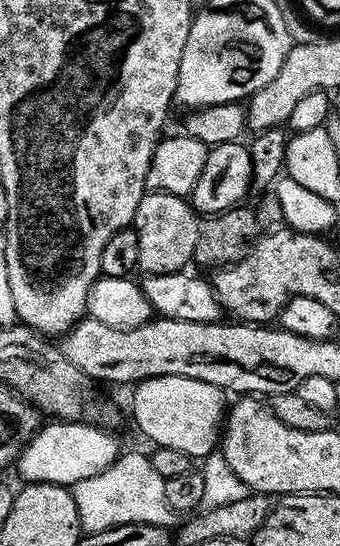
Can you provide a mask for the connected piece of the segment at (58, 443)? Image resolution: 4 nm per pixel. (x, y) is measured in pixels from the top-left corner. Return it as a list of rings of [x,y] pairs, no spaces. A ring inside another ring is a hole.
[[[50,422],[35,436],[32,443],[22,452],[16,472],[23,476],[26,484],[61,484],[73,486],[96,474],[104,474],[115,464],[120,455],[118,440],[113,431],[103,430],[93,423],[72,424]]]

